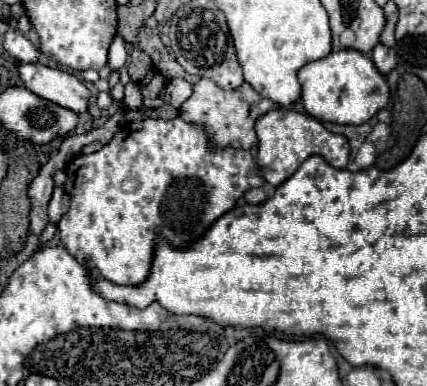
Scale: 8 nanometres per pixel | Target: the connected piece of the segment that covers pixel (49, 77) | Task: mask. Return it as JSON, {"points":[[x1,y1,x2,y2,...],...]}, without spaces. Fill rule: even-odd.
{"points":[[38,62,20,64,18,72,24,86,36,96,68,108,76,114,88,112,88,98,92,96,92,92,72,72,42,66]]}

